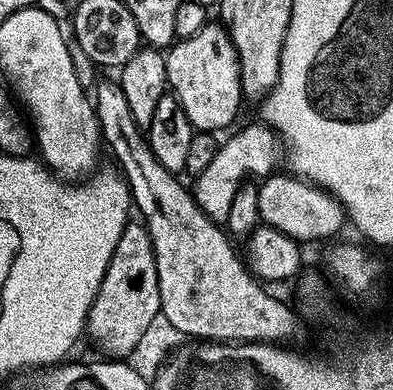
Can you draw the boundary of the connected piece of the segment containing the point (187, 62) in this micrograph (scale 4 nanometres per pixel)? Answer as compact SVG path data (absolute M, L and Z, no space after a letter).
M208 22L193 37L178 40L165 56L167 86L179 100L183 118L196 132L219 133L238 117L239 102L244 102L245 96L239 80L237 49L226 27Z

